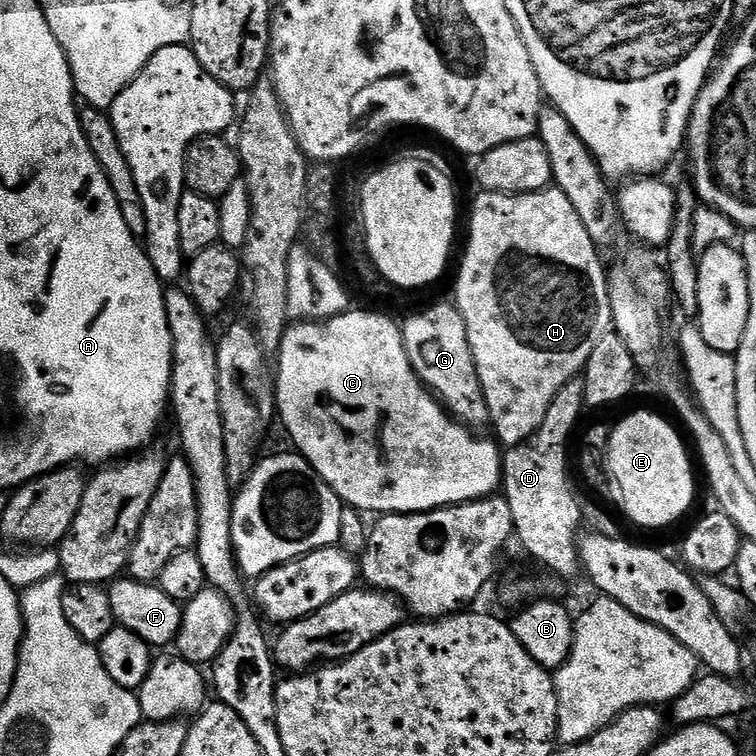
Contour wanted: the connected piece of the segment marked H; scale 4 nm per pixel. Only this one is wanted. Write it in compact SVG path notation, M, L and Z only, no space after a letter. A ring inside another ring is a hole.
M555 186L544 188L540 192L519 192L517 196L508 196L505 192L479 193L480 197L472 204L472 225L468 228L468 249L464 252L464 261L460 264L460 277L456 280L456 297L454 303L466 322L466 334L470 338L470 346L474 354L474 362L478 370L478 378L482 382L482 394L486 398L490 428L493 428L495 439L501 445L511 446L529 440L542 426L542 418L546 418L546 410L550 402L554 402L554 394L566 386L566 382L577 379L588 365L590 353L594 346L607 332L613 331L612 307L610 306L609 273L604 273L604 264L600 261L601 249L586 234L586 226L582 226L582 218L574 206L570 206L570 198L562 194Z

